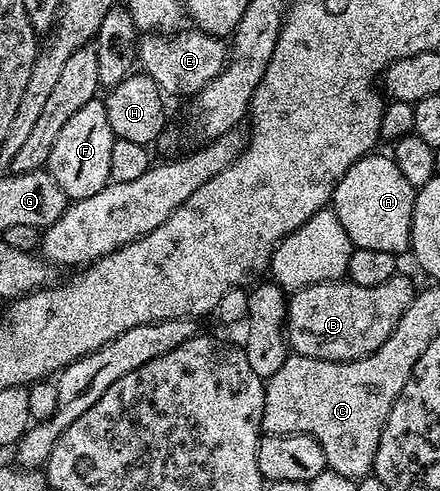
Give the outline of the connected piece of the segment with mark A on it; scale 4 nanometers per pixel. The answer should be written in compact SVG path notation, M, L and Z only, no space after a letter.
M379 154L363 155L348 169L345 177L341 177L335 186L333 210L355 247L381 249L381 253L393 253L399 257L411 246L417 188L405 181L390 154Z

